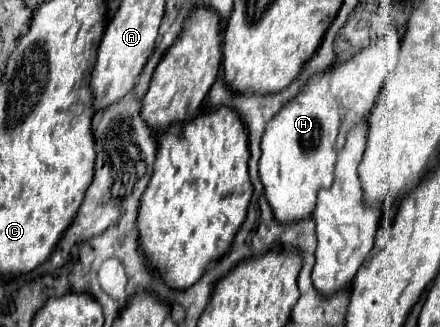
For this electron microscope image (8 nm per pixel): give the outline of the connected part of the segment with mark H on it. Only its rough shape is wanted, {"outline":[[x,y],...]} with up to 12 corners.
{"outline":[[388,36],[316,74],[270,122],[274,220],[310,218],[352,124],[398,62]]}

